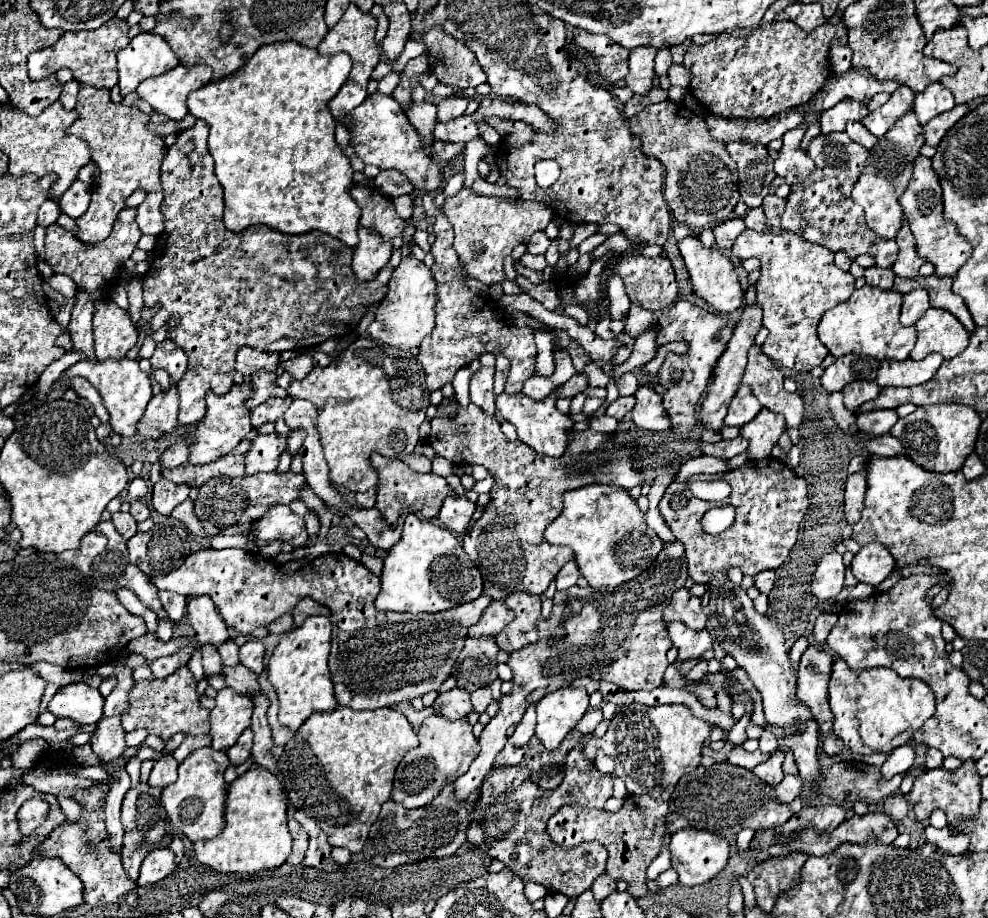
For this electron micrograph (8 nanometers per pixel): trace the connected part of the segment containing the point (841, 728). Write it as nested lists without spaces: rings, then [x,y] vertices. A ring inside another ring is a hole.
[[[840,658],[834,660],[834,664],[832,664],[832,678],[830,678],[830,686],[828,686],[828,700],[830,700],[832,714],[834,714],[832,734],[838,736],[850,752],[862,754],[862,756],[870,756],[870,754],[878,754],[878,752],[890,752],[896,746],[902,746],[902,744],[910,742],[914,732],[936,710],[934,708],[934,692],[922,680],[902,678],[896,672],[892,672],[890,668],[852,670]]]

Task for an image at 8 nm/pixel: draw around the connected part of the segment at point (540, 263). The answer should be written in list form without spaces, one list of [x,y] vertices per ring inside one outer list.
[[[524,252],[524,254],[522,254],[520,264],[526,266],[526,268],[532,268],[532,270],[538,270],[538,272],[542,272],[542,270],[548,266],[546,260],[544,260],[544,256],[534,256],[534,254],[530,254],[530,252]]]

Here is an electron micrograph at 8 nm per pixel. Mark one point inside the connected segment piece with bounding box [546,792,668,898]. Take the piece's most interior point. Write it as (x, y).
(633, 836)

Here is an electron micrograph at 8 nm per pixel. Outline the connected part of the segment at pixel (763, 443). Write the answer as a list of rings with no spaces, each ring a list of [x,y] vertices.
[[[762,408],[756,420],[750,420],[748,424],[744,424],[744,428],[740,428],[740,438],[748,440],[748,448],[746,448],[748,458],[760,460],[764,456],[770,456],[772,444],[780,438],[784,430],[786,430],[784,418]]]

